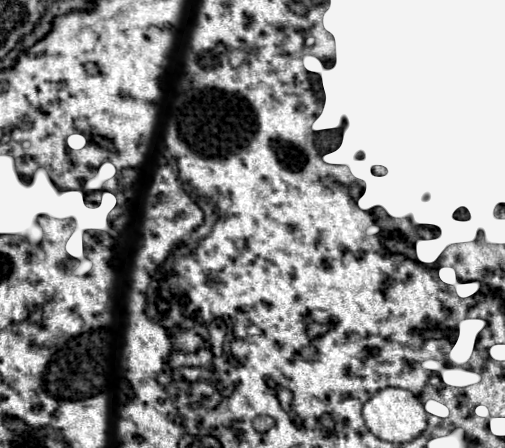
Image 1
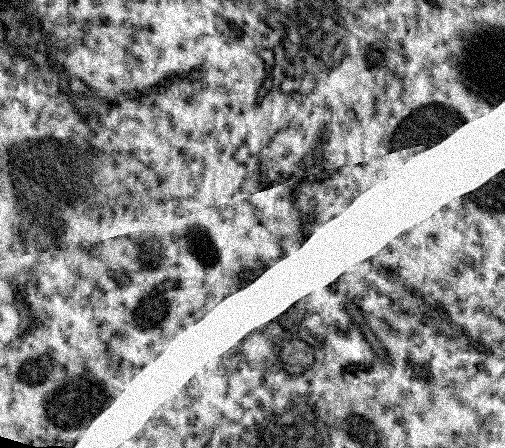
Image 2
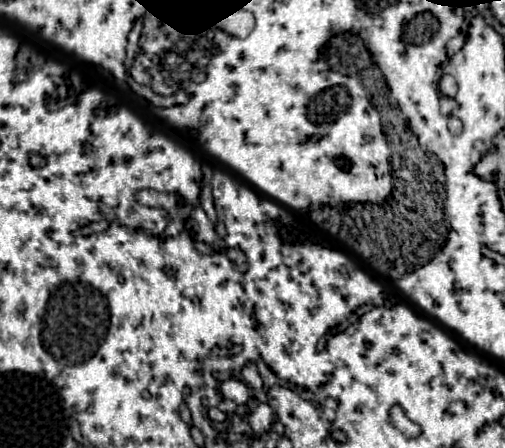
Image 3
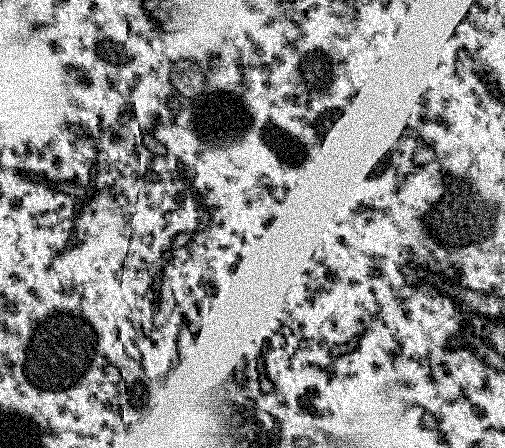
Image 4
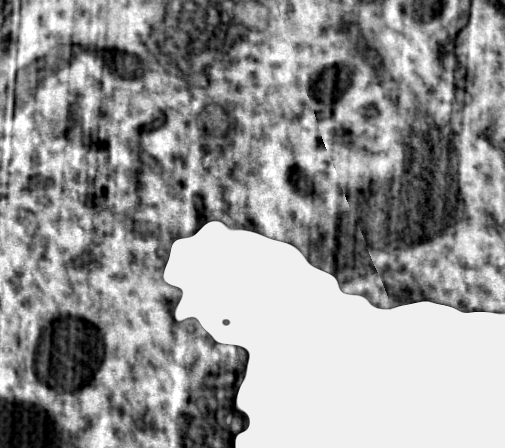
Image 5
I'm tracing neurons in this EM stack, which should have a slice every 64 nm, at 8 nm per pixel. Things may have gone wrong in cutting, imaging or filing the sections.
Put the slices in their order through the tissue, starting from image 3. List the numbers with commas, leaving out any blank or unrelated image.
3, 5, 2, 4, 1

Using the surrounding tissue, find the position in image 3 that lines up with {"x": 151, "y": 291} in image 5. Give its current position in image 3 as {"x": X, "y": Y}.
{"x": 158, "y": 261}

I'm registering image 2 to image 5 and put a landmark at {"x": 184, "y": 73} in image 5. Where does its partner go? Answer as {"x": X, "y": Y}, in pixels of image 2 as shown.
{"x": 311, "y": 408}

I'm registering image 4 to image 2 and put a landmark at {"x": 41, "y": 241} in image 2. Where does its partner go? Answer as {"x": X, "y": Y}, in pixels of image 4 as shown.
{"x": 453, "y": 162}

